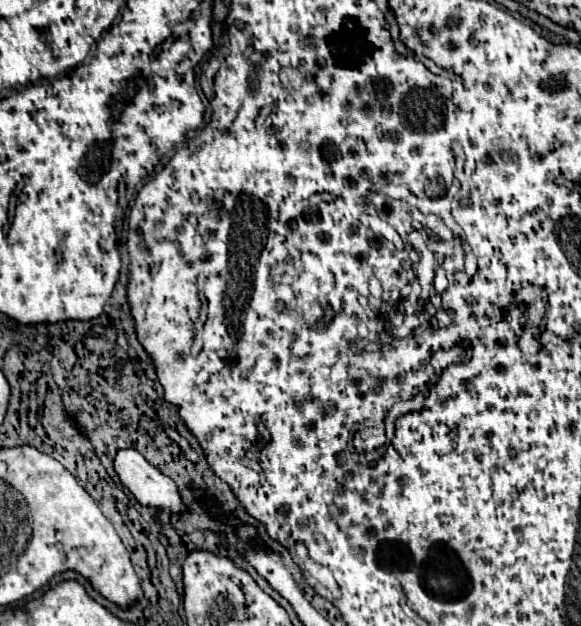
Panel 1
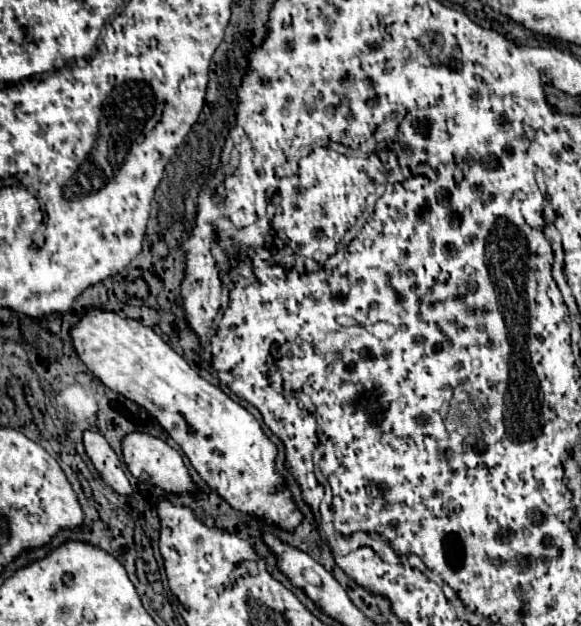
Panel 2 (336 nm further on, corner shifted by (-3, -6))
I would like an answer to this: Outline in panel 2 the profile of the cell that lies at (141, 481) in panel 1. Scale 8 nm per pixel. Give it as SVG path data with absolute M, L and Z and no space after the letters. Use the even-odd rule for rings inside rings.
M85 431L83 441L85 441L85 451L87 451L91 463L95 465L95 469L99 471L101 479L107 485L111 485L119 495L131 495L133 487L123 471L123 465L119 463L119 457L115 455L115 451L107 443L107 439L101 433Z

